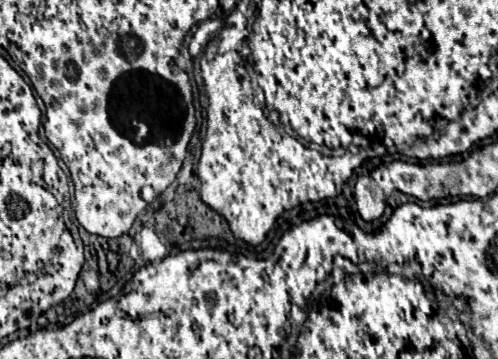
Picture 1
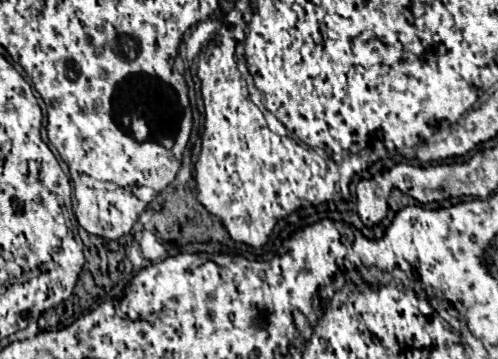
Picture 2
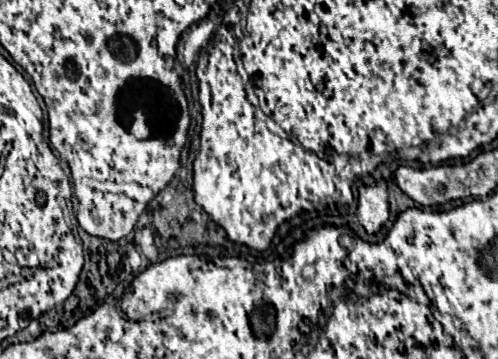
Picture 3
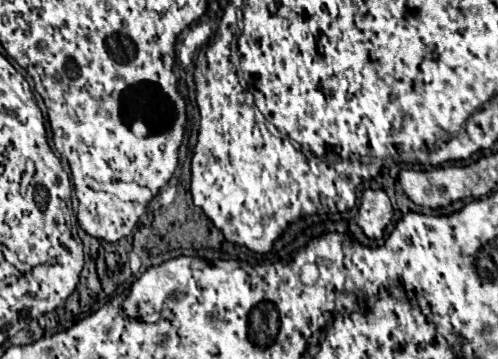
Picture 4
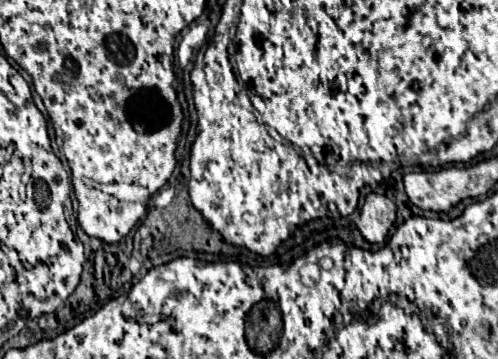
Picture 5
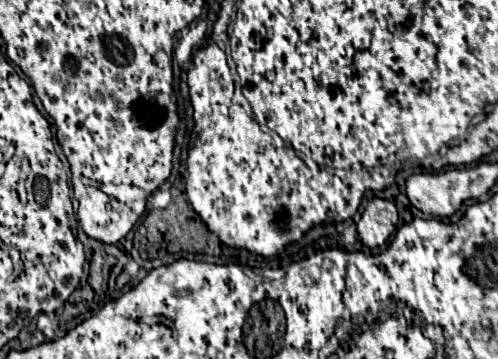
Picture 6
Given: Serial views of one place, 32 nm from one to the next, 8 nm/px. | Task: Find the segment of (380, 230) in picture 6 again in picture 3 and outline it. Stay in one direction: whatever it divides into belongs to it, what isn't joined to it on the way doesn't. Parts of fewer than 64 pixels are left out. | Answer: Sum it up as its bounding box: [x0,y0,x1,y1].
[358,180,388,234]

